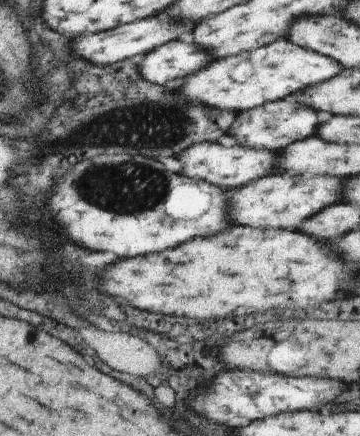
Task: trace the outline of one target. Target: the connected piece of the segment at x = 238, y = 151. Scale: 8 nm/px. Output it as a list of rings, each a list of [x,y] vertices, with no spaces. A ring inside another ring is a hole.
[[[209,141],[192,144],[177,154],[175,158],[181,164],[181,170],[178,173],[182,177],[193,181],[203,181],[224,191],[244,185],[256,178],[271,175],[277,170],[275,151],[268,151],[264,148],[250,149],[239,145],[225,147]]]

